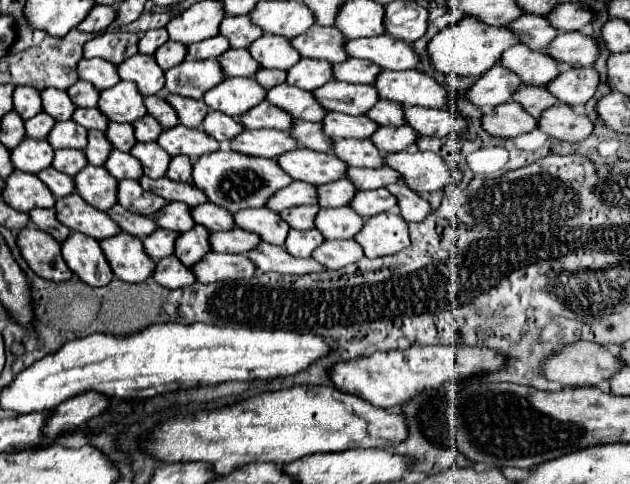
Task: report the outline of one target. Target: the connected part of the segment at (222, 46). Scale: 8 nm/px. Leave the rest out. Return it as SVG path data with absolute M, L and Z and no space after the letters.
M210 37L208 41L200 41L200 43L192 43L188 47L188 55L186 59L218 59L222 53L226 53L230 49L230 43L226 37Z

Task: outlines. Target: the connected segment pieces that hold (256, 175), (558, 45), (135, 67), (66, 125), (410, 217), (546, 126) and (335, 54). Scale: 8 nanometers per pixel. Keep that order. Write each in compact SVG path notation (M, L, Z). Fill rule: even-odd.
M214 151L204 157L198 157L192 167L192 183L200 187L208 201L228 209L230 213L238 213L240 209L248 207L264 207L268 199L288 187L294 179L286 175L276 159L264 159L264 157L252 157L238 151Z
M564 31L548 45L550 57L558 59L568 67L590 67L600 55L598 41L580 31Z
M136 53L118 65L118 73L124 81L134 81L142 95L154 95L164 87L164 69L156 63L154 55Z
M74 121L56 123L52 129L52 135L48 135L48 143L54 145L54 149L60 149L60 147L84 149L88 145L88 131Z
M398 181L396 185L388 185L386 189L398 199L400 215L408 223L420 223L432 213L430 203L426 199L422 199L416 191L412 191L408 185L404 185L404 181Z
M556 103L542 113L542 117L538 119L538 127L550 137L574 143L586 139L592 133L594 123L586 113L566 103Z
M312 25L306 33L292 39L292 45L302 57L326 59L336 65L336 63L344 63L348 59L348 53L344 47L346 41L348 39L336 27Z

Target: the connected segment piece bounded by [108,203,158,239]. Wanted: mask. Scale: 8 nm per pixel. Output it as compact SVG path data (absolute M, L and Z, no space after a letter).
M116 203L108 211L108 215L122 227L122 231L126 231L130 235L136 235L140 239L146 239L150 233L154 233L158 229L158 225L156 225L156 221L152 217L132 213L132 211L124 209L120 203Z

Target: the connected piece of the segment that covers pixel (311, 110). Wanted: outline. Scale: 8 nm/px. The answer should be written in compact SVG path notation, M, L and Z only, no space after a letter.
M288 83L272 87L266 99L276 107L288 111L292 117L304 121L322 121L322 117L328 113L310 91L302 91Z

